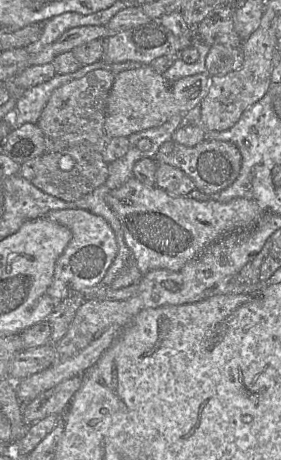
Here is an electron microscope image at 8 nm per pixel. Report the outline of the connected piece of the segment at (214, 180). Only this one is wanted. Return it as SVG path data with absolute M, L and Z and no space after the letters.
M205 140L194 147L169 141L159 148L154 160L182 170L193 180L196 189L205 194L215 194L231 186L237 179L242 166L242 155L238 147L224 141Z

